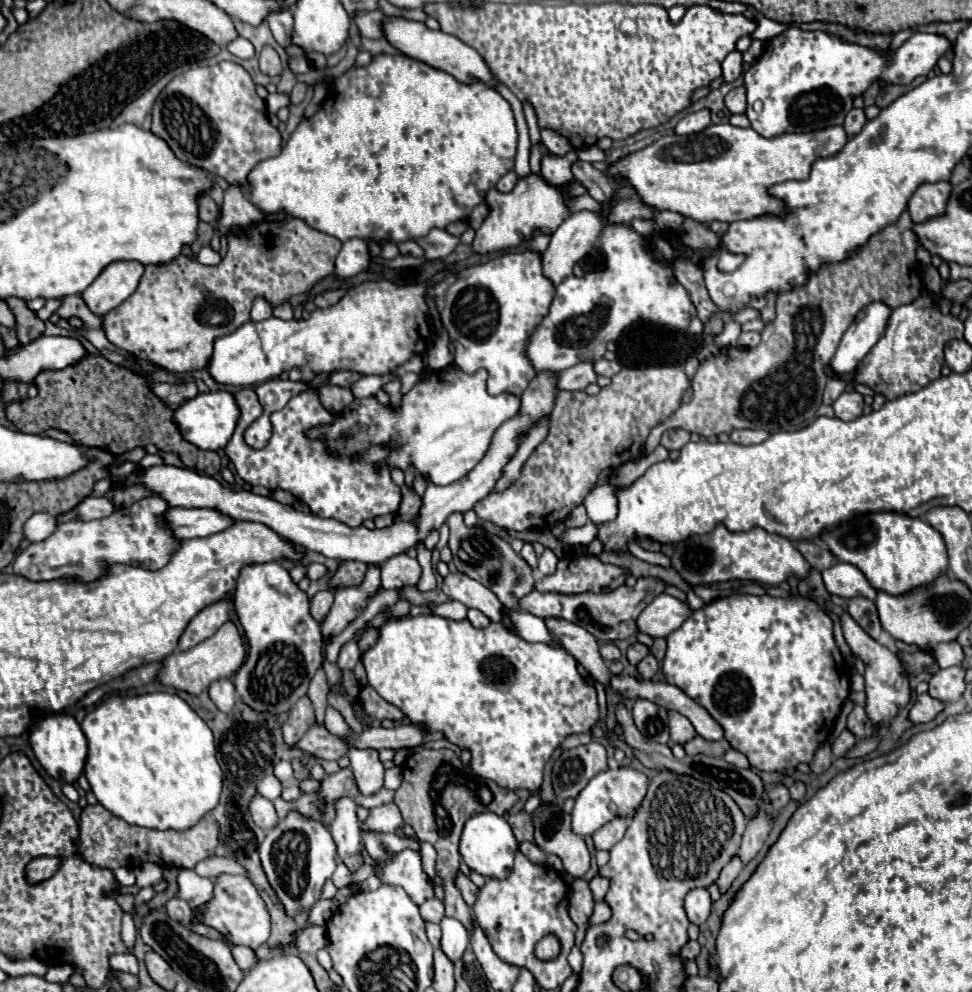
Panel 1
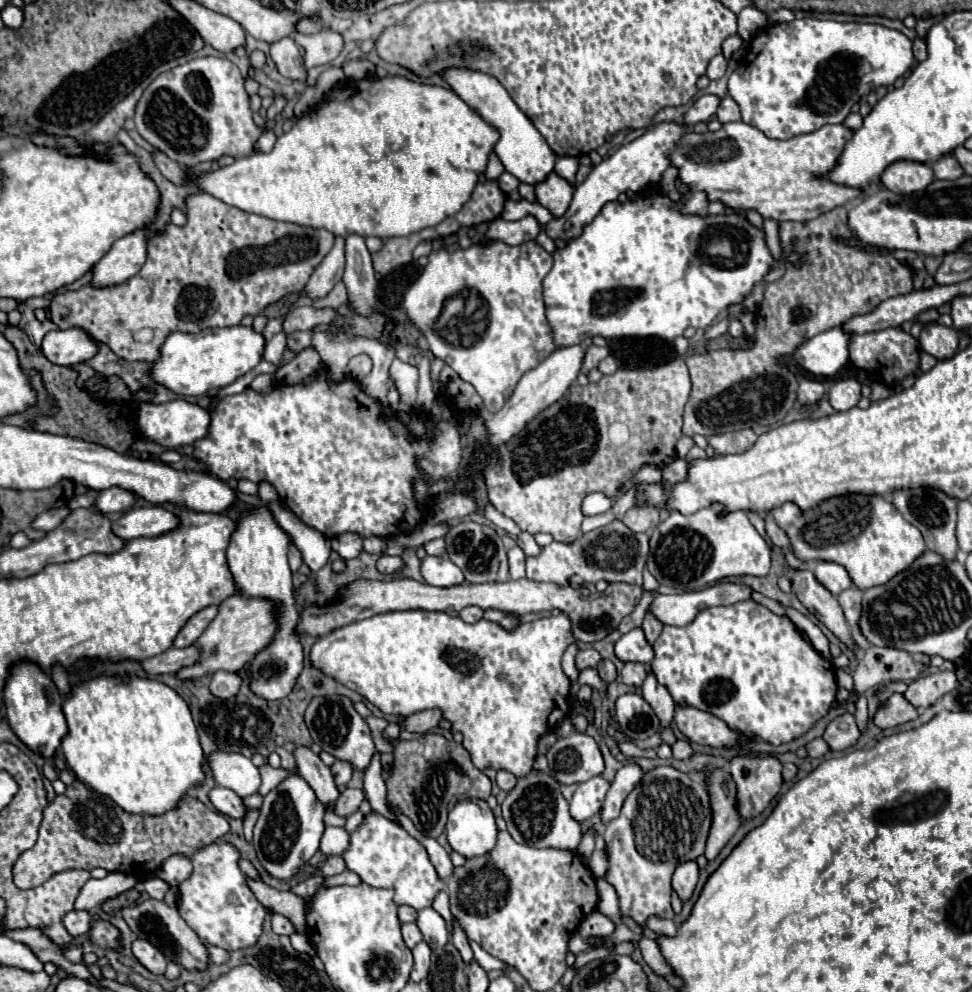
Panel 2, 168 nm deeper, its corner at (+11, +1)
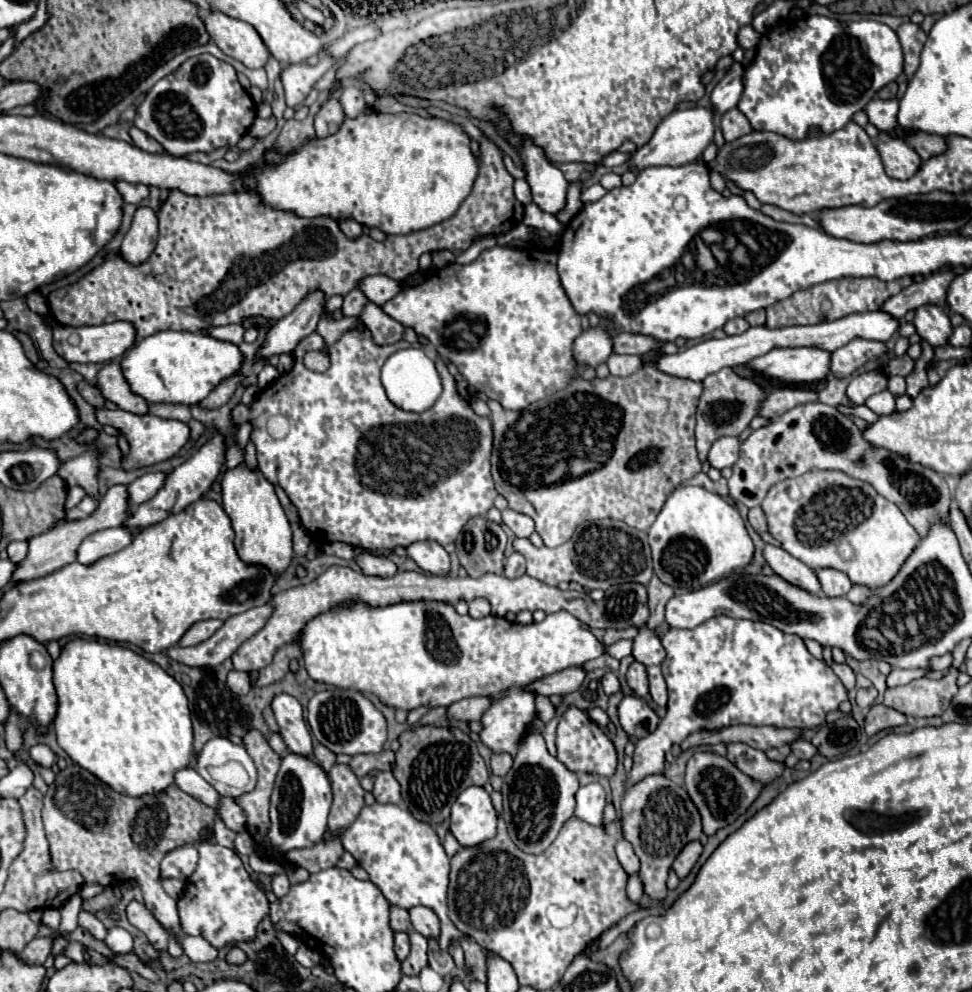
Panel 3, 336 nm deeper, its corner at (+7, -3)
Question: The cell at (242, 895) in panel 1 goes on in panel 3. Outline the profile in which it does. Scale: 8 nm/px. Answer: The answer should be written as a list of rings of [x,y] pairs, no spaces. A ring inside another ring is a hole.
[[[201,842],[197,870],[187,880],[187,890],[179,898],[179,924],[183,934],[203,936],[211,946],[225,948],[241,940],[251,940],[261,918],[269,916],[267,896],[251,882],[239,856],[231,848],[213,842]]]

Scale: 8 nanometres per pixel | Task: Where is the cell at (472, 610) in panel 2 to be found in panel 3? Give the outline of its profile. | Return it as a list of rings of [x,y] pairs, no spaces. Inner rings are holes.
[[[475,598],[469,602],[469,616],[473,618],[481,618],[481,616],[489,616],[491,614],[491,604],[485,598]]]

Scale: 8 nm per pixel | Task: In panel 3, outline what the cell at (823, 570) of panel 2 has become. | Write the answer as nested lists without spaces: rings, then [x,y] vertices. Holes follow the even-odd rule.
[[[833,568],[817,570],[817,578],[819,578],[821,590],[825,596],[845,596],[853,586],[853,582],[849,580],[847,574],[833,570]]]

